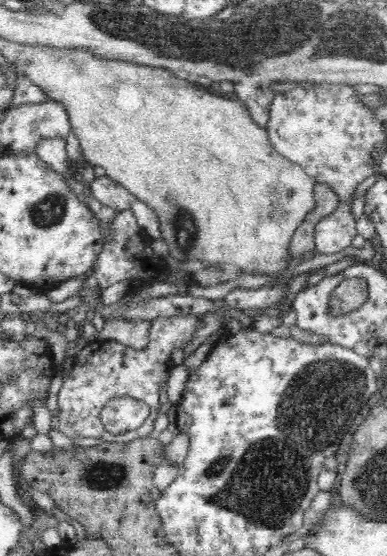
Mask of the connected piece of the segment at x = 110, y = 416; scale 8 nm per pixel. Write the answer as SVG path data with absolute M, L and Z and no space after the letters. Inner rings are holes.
M119 397L104 405L100 418L109 433L119 435L141 427L149 414L150 407L143 400Z

